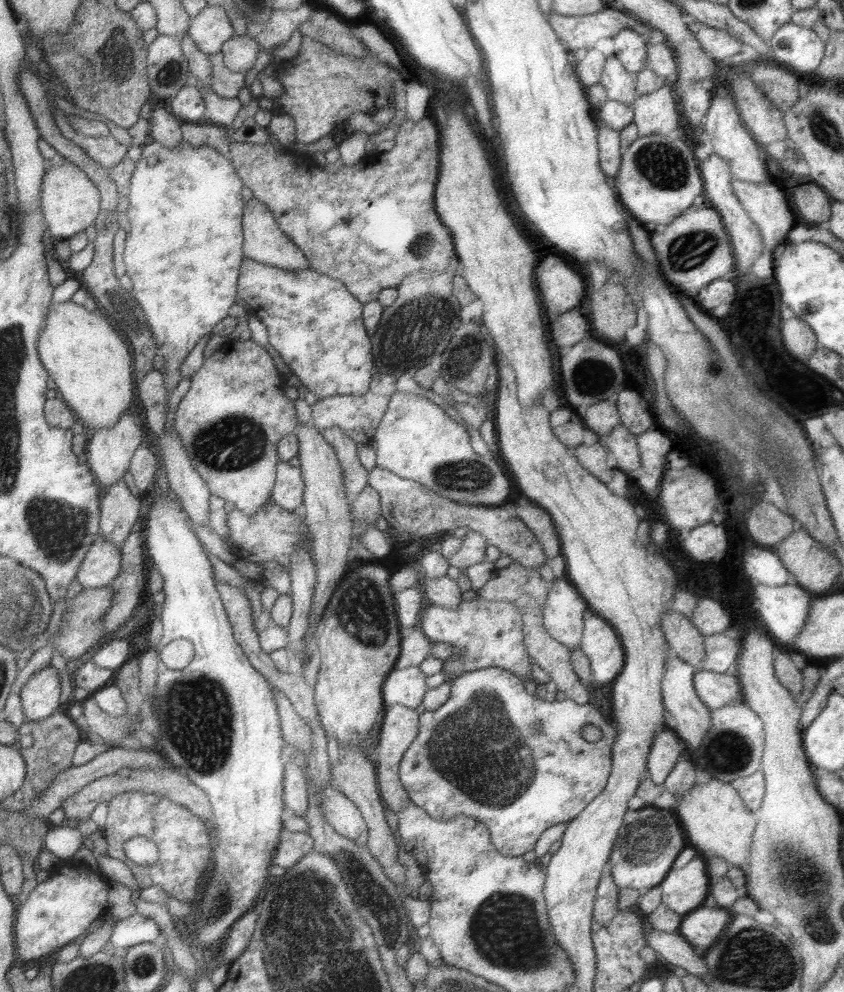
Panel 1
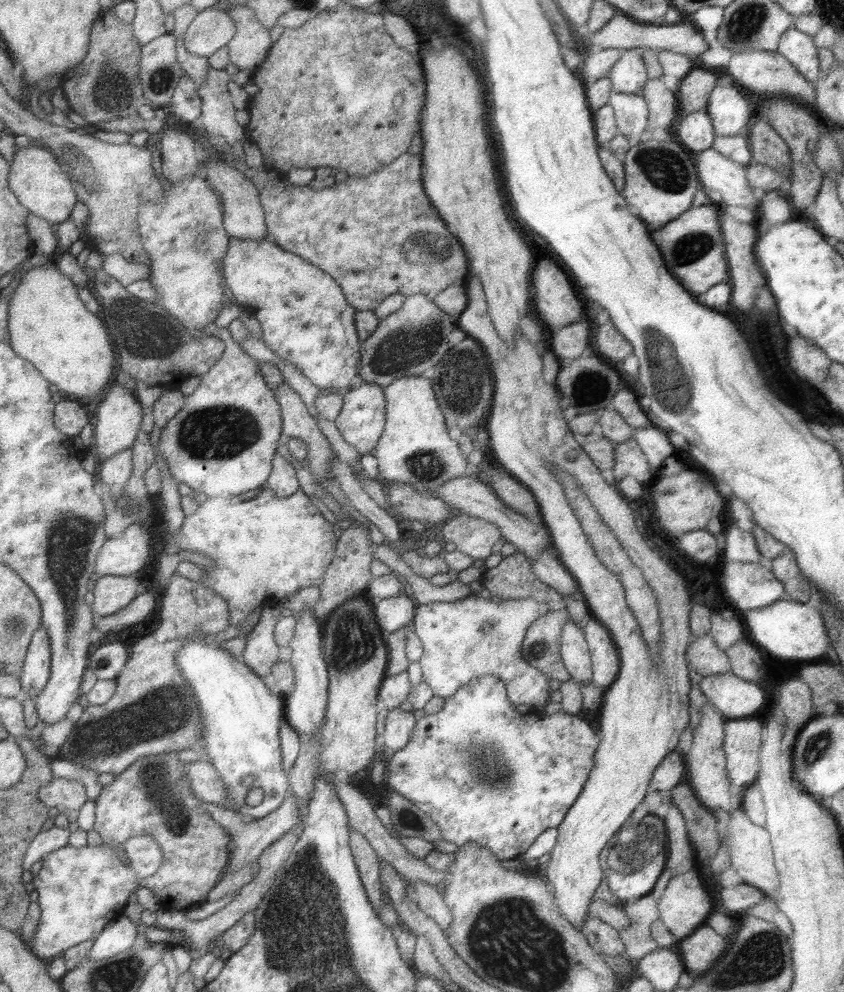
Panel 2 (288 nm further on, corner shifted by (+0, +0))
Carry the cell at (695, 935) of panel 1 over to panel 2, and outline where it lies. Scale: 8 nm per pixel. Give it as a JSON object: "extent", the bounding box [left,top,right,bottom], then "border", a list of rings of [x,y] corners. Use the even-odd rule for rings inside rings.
{"extent":[677,924,729,976],"border":[[[703,924],[691,936],[677,942],[677,946],[681,950],[685,972],[689,976],[703,976],[715,966],[723,950],[727,950],[729,940],[721,938],[707,924]]]}

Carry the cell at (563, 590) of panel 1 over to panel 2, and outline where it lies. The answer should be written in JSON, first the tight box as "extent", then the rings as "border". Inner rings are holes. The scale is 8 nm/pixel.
{"extent":[561,620,593,684],"border":[[[569,620],[563,626],[561,634],[561,660],[565,664],[565,670],[571,674],[571,680],[575,684],[589,684],[593,678],[593,668],[591,668],[591,656],[587,648],[587,640],[581,632],[579,626]]]}

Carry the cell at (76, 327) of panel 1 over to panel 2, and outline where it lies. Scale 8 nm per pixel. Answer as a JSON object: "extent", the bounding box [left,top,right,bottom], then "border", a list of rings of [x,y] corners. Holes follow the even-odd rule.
{"extent":[7,262,117,400],"border":[[[51,262],[31,268],[11,286],[11,296],[7,302],[7,332],[13,354],[29,362],[41,374],[41,378],[45,378],[47,384],[53,384],[63,394],[63,398],[91,400],[103,394],[109,376],[113,376],[113,368],[117,368],[117,362],[113,360],[115,348],[109,340],[109,332],[101,316],[85,308],[85,304],[79,300],[77,286]]]}

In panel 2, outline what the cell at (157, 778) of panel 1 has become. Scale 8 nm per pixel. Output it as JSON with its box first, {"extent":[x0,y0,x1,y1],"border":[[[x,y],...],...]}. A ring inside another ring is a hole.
{"extent":[37,778,87,822],"border":[[[51,778],[51,782],[37,790],[37,798],[49,810],[65,814],[69,822],[75,822],[79,818],[79,808],[87,802],[87,790],[79,780]]]}

